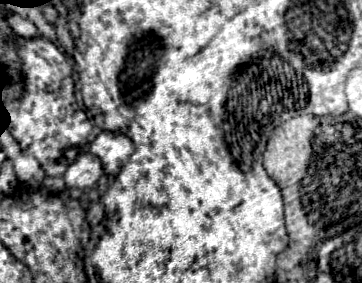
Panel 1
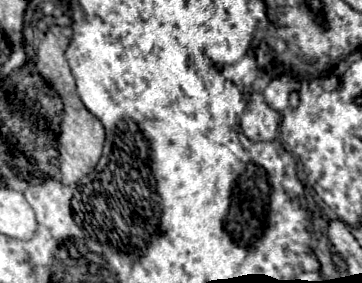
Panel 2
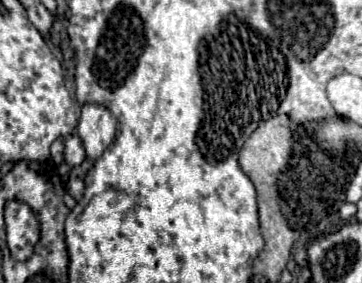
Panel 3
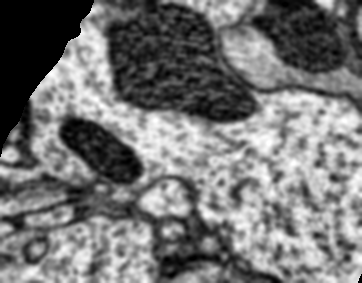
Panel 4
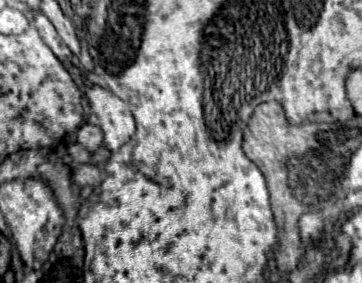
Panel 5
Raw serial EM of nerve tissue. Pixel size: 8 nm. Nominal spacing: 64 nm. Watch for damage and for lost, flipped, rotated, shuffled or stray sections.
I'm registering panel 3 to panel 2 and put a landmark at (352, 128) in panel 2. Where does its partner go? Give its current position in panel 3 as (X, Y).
(4, 104)

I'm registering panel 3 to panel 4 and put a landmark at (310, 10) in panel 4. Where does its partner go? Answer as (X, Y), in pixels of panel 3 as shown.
(337, 186)

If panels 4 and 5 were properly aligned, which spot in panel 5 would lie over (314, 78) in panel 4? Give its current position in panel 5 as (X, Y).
(283, 190)

